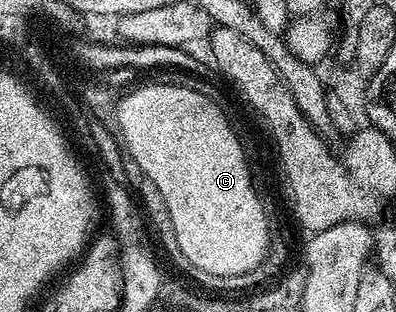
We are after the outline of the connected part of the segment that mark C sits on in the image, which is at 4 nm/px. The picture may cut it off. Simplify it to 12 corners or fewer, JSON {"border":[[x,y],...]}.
{"border":[[146,82],[117,101],[125,151],[192,266],[265,261],[235,125],[204,92]]}

